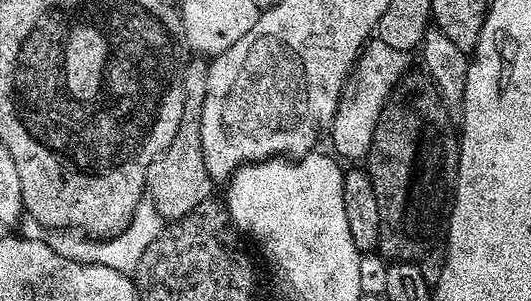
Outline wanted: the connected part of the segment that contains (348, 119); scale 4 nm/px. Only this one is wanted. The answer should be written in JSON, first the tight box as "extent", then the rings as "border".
{"extent":[328,40,411,160],"border":[[[377,40],[367,41],[352,71],[348,93],[339,102],[338,110],[334,113],[334,121],[328,130],[330,142],[334,145],[333,153],[339,159],[358,158],[362,160],[370,153],[376,124],[380,120],[382,110],[386,107],[390,95],[394,93],[398,83],[407,77],[409,70],[406,69],[410,66],[410,58],[411,55],[407,51],[388,48],[388,44]]]}

